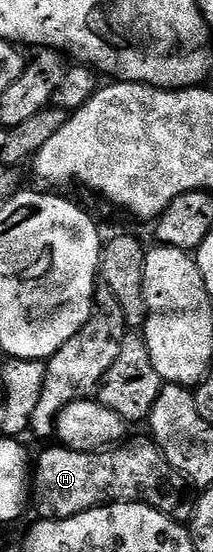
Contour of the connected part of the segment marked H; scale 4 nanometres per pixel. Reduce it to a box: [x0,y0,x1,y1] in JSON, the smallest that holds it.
[33,437,197,522]

